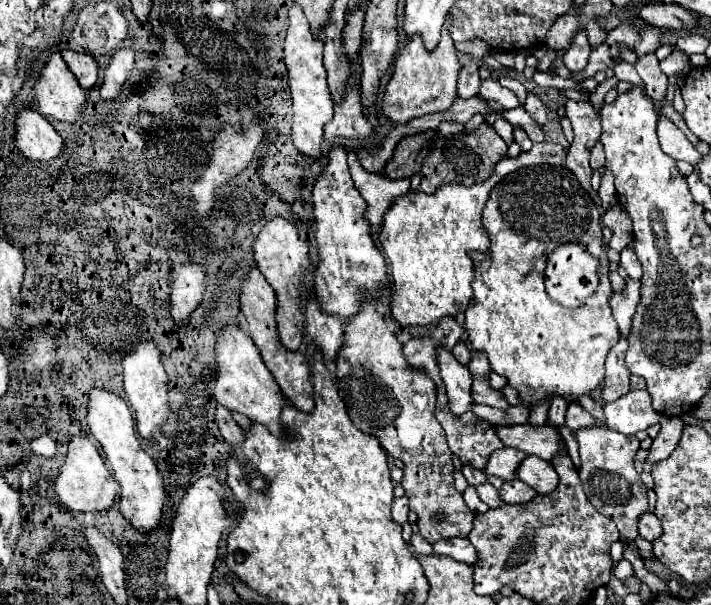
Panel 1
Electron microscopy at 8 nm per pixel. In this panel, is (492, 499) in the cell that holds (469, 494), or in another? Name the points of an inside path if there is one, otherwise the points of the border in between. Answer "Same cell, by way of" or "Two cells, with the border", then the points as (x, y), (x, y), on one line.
Two cells, with the border (476, 488), (481, 501), (486, 503), (490, 509)

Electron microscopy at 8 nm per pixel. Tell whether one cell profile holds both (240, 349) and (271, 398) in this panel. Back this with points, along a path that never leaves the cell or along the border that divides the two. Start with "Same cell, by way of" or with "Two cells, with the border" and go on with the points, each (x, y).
Same cell, by way of (235, 361)

